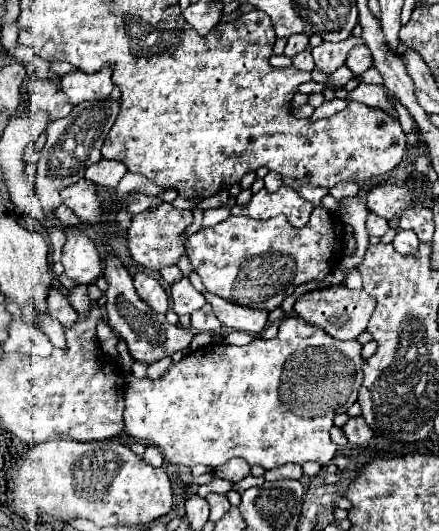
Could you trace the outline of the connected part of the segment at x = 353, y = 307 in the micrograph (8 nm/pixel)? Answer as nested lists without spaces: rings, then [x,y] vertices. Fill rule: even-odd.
[[[336,285],[336,287],[300,295],[294,303],[294,313],[302,317],[306,323],[320,327],[330,337],[340,339],[340,341],[350,341],[350,339],[358,339],[358,335],[366,331],[366,325],[370,321],[374,307],[376,307],[376,299],[370,297],[368,293],[352,291],[344,285]]]

